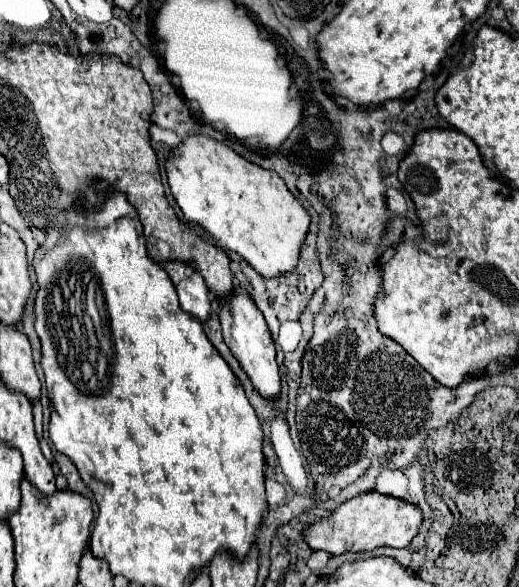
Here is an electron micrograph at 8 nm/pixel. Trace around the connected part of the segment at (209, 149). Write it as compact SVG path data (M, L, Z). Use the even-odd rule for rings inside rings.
M189 136L181 142L179 150L171 154L167 162L167 176L171 192L183 210L187 222L199 224L221 248L239 254L249 266L255 268L265 278L279 278L291 274L299 264L301 246L307 238L311 226L311 216L301 206L301 202L287 190L283 178L273 170L263 170L257 164L237 156L225 144L209 136Z

